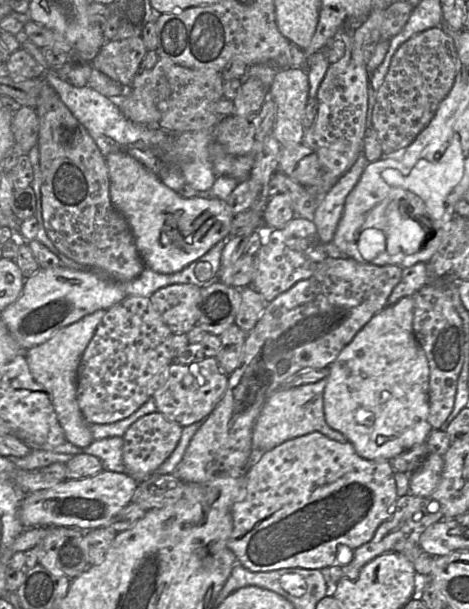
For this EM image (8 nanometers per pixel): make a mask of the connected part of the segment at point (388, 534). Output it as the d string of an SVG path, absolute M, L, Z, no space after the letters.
M412 494L398 497L393 513L379 525L369 542L356 548L348 558L342 555L341 563L319 569L327 581L329 592L339 580L345 577L356 579L359 570L375 557L386 552L402 552L418 546L423 532L440 520L444 520L444 516L437 501L432 501L429 497L418 497Z

